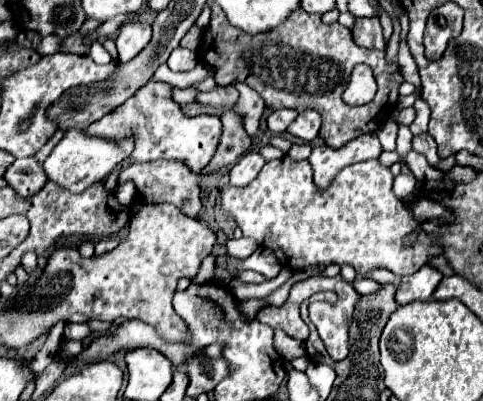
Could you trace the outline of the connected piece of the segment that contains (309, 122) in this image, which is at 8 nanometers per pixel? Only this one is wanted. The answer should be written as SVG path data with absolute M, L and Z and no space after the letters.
M305 110L305 112L301 112L301 114L289 124L287 132L293 134L293 136L297 136L297 138L301 138L303 142L311 142L311 140L315 140L317 134L319 134L319 126L321 126L321 116L319 116L319 112L315 112L315 110Z

